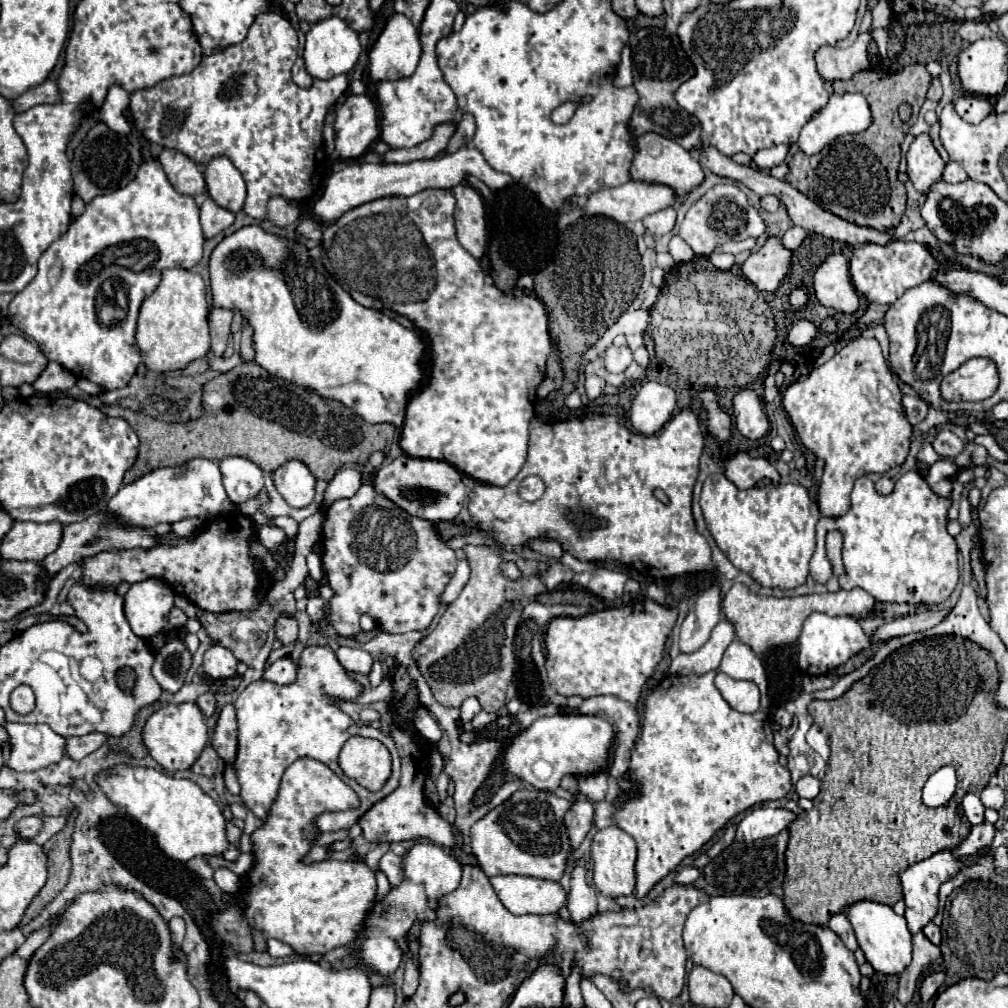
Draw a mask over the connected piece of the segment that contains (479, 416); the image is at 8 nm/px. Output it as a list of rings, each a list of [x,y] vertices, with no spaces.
[[[430,190],[430,192],[418,192],[408,198],[380,198],[368,204],[362,204],[350,212],[346,212],[342,218],[338,218],[334,224],[324,228],[324,238],[322,238],[322,264],[326,270],[338,280],[338,284],[362,306],[374,308],[374,310],[392,310],[404,318],[408,318],[414,324],[414,330],[422,332],[428,340],[428,352],[430,358],[426,362],[428,368],[428,378],[416,390],[406,406],[406,420],[402,428],[402,438],[400,446],[402,450],[412,456],[412,458],[430,458],[430,460],[444,460],[452,464],[456,470],[464,472],[466,476],[484,482],[484,484],[494,484],[494,486],[504,486],[508,484],[516,472],[522,468],[526,460],[526,450],[528,450],[528,436],[530,436],[530,420],[534,416],[534,400],[536,400],[536,390],[540,382],[544,380],[544,366],[546,358],[552,350],[552,342],[548,336],[548,312],[544,304],[534,296],[528,294],[518,294],[518,298],[506,296],[500,292],[496,286],[484,286],[484,274],[476,258],[472,258],[458,242],[456,230],[454,230],[454,196],[450,190]]]

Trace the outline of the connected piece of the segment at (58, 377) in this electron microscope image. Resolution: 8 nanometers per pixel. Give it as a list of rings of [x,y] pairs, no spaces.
[[[48,362],[44,372],[32,386],[36,388],[36,392],[66,392],[74,384],[76,384],[76,376],[72,376],[72,372],[68,372],[56,362]]]

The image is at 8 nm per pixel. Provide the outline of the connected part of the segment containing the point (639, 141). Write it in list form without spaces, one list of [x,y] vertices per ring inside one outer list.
[[[646,132],[642,136],[636,138],[636,154],[634,154],[634,162],[632,162],[632,178],[634,180],[646,180],[646,182],[660,182],[660,184],[668,184],[670,188],[674,188],[676,196],[684,196],[690,190],[698,188],[700,182],[704,180],[704,170],[698,164],[698,160],[684,150],[680,144],[654,134],[654,132]]]

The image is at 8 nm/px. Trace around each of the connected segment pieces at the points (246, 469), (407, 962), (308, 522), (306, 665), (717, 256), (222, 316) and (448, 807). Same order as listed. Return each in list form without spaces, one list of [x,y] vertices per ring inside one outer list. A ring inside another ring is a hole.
[[[242,456],[220,460],[220,472],[226,494],[234,504],[242,504],[254,498],[264,486],[264,472],[252,460]]]
[[[406,952],[404,956],[404,986],[402,986],[402,992],[404,992],[404,998],[412,996],[416,992],[416,986],[418,986],[418,966],[414,962],[414,956],[412,952]]]
[[[316,512],[314,516],[302,520],[298,524],[298,534],[294,538],[294,556],[292,556],[292,564],[286,572],[286,578],[282,582],[276,582],[272,584],[272,588],[268,590],[268,596],[264,598],[264,602],[260,604],[260,608],[256,610],[248,610],[248,612],[224,612],[224,614],[212,614],[212,612],[202,612],[200,608],[196,608],[188,598],[184,596],[176,596],[174,604],[178,608],[184,608],[184,612],[188,616],[200,616],[200,620],[204,622],[204,628],[208,630],[208,634],[212,636],[212,640],[220,642],[224,648],[232,650],[232,654],[244,662],[246,666],[250,668],[256,668],[256,670],[264,670],[266,668],[266,660],[272,652],[272,644],[276,640],[274,636],[274,624],[280,616],[288,616],[288,618],[294,618],[296,614],[296,600],[292,596],[292,590],[296,590],[304,578],[308,576],[308,568],[306,568],[306,556],[312,552],[312,546],[314,542],[320,540],[320,534],[322,534],[322,522],[324,522],[324,514],[322,512]]]
[[[306,648],[302,650],[298,678],[294,684],[278,686],[274,682],[252,682],[236,700],[236,716],[238,716],[238,756],[234,762],[234,770],[238,774],[238,782],[242,786],[240,798],[246,808],[254,812],[262,822],[268,818],[272,804],[278,798],[278,788],[284,770],[298,758],[314,758],[326,764],[342,782],[346,782],[360,798],[360,806],[350,812],[328,812],[320,814],[314,820],[314,828],[320,832],[336,832],[350,830],[366,810],[370,810],[376,802],[384,800],[400,786],[400,758],[392,738],[372,726],[356,726],[354,720],[338,710],[332,700],[348,700],[360,694],[360,684],[350,680],[344,668],[338,664],[336,654],[330,648]],[[352,736],[364,736],[380,740],[388,752],[392,754],[392,774],[386,784],[378,792],[368,792],[356,780],[348,778],[338,766],[338,754],[346,740]]]
[[[712,252],[710,254],[710,262],[720,268],[720,270],[728,270],[732,264],[734,264],[734,256],[732,254],[722,254],[722,252]]]
[[[212,308],[210,312],[210,336],[212,336],[212,352],[214,356],[222,356],[226,350],[226,340],[230,336],[232,312],[224,308]]]
[[[450,780],[448,784],[448,798],[440,804],[438,808],[438,814],[448,820],[448,822],[454,822],[454,816],[456,816],[456,810],[454,810],[454,802],[452,802],[452,794],[454,794],[454,780]]]

